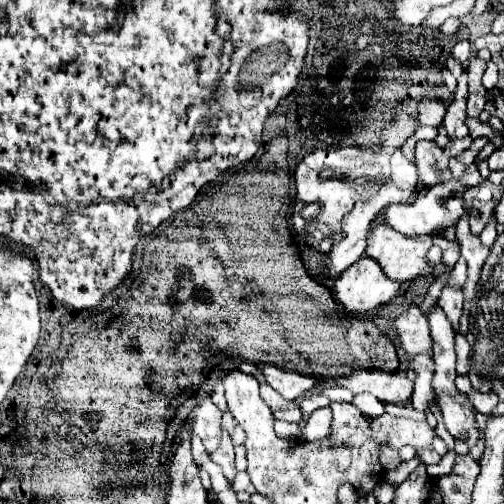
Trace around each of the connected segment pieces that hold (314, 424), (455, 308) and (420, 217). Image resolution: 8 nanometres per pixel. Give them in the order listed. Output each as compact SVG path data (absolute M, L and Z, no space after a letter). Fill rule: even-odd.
M321 408L315 410L305 426L305 436L307 440L319 440L319 438L327 438L331 434L331 410L329 408Z
M445 286L441 296L439 296L439 304L443 304L443 310L447 312L449 320L455 324L455 332L459 326L459 316L461 316L461 308L463 308L463 292L459 286Z
M455 158L449 160L449 172L453 176L451 180L429 188L413 204L391 204L385 210L385 222L401 234L437 234L439 226L451 226L461 216L465 216L463 194L465 194L467 186L477 186L481 182L481 174L475 164L461 164Z

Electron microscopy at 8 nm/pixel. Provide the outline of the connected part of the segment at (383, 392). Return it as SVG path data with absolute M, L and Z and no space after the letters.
M357 369L348 375L334 376L330 379L334 387L349 388L353 394L369 392L381 402L389 402L389 404L405 402L411 398L413 392L413 382L399 372L389 374L379 370Z

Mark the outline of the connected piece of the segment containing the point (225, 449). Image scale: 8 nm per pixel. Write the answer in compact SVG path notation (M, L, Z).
M221 430L221 446L215 452L211 452L209 456L213 462L217 462L223 468L225 478L231 482L237 474L237 468L235 468L235 450L233 450L233 442L231 442L229 432Z

